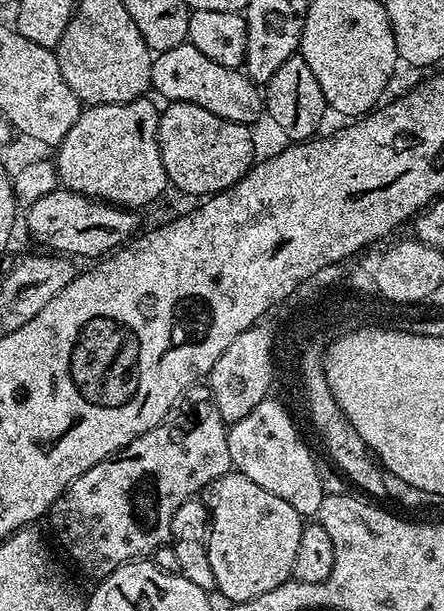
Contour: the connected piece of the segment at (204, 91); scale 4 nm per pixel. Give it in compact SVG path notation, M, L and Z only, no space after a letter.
M189 43L173 47L152 60L151 89L159 92L164 102L193 103L197 107L205 107L205 111L213 111L213 115L221 115L221 119L248 127L254 126L259 113L261 117L265 109L265 97L260 86L250 81L246 72L213 63L213 59L201 55L201 51Z

